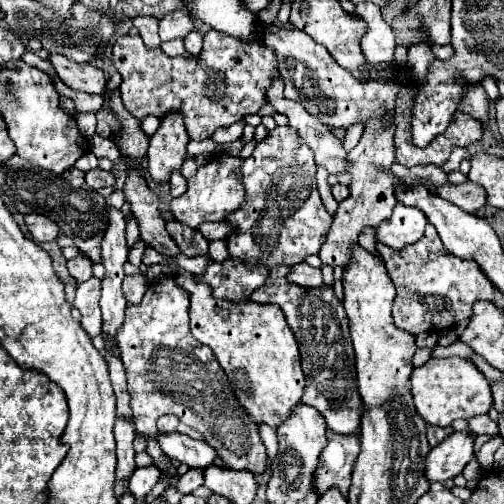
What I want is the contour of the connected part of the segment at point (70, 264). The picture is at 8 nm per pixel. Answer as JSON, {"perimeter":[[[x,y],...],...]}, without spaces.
{"perimeter":[[[76,256],[72,260],[66,262],[66,268],[68,268],[68,274],[76,280],[76,282],[86,282],[92,278],[92,262],[86,260],[86,256]]]}

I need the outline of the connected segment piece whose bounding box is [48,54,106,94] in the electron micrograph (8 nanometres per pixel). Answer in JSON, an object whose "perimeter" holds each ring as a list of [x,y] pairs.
{"perimeter":[[[50,54],[50,64],[60,80],[72,90],[84,90],[90,94],[104,94],[106,78],[104,72],[92,64],[78,64],[62,54]]]}

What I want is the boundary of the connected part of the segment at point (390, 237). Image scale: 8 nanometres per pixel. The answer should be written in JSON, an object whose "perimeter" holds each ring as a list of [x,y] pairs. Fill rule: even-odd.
{"perimeter":[[[398,202],[392,216],[376,226],[376,242],[382,242],[394,250],[402,250],[404,246],[422,238],[426,224],[428,220],[422,210]]]}

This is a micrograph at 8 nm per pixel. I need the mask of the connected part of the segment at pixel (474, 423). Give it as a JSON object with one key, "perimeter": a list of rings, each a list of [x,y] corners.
{"perimeter":[[[488,414],[482,416],[472,416],[470,420],[466,420],[470,430],[478,436],[498,436],[498,426],[488,418]]]}

